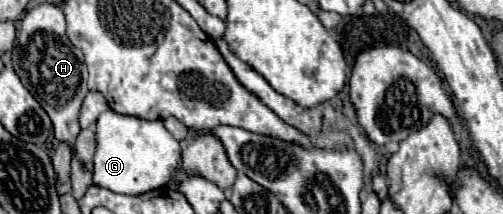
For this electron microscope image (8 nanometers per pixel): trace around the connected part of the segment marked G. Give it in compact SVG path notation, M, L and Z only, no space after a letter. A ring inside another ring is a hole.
M104 111L96 127L94 185L114 193L140 195L164 187L176 173L180 163L180 143L166 131L162 121L146 121L138 117Z

